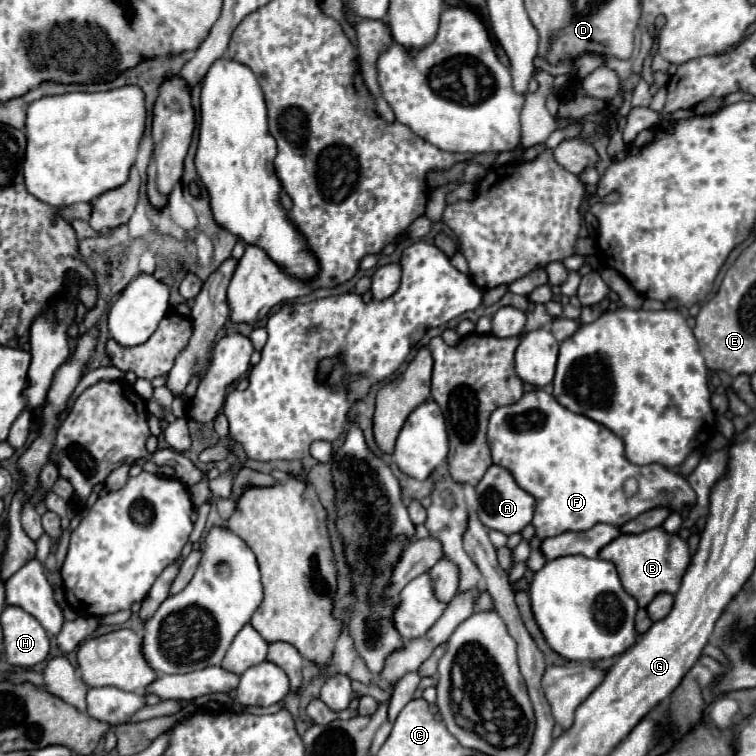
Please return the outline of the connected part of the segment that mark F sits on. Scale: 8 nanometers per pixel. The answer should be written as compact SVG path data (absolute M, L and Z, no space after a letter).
M531 389L517 403L495 409L489 419L487 443L493 463L507 467L519 487L535 497L537 505L531 525L535 527L535 535L539 539L557 537L565 531L587 531L597 523L621 527L643 511L651 511L651 507L667 507L669 511L677 511L681 507L691 507L697 501L697 495L685 477L657 463L643 467L631 463L625 457L623 441L615 433L611 433L601 423L587 419L585 415L567 411L555 401L553 395L545 393L543 389Z

